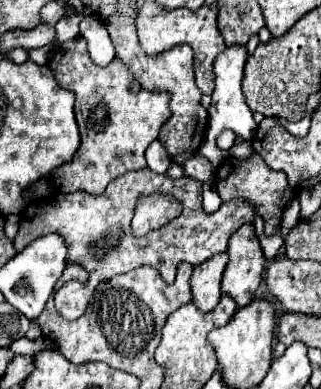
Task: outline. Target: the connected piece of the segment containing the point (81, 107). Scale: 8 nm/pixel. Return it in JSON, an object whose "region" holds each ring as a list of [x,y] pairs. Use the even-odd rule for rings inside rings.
{"region":[[[76,36],[68,42],[64,42],[62,46],[58,46],[48,62],[56,82],[66,88],[72,90],[76,94],[76,104],[74,104],[74,112],[76,112],[76,120],[80,126],[80,136],[82,136],[82,144],[76,150],[74,158],[62,166],[58,166],[52,172],[52,182],[54,188],[68,194],[68,192],[76,192],[76,190],[84,190],[90,194],[102,194],[106,190],[106,186],[116,180],[117,177],[131,170],[146,168],[146,158],[144,152],[150,146],[150,142],[154,142],[158,138],[158,132],[162,128],[162,124],[166,124],[166,120],[170,118],[170,94],[166,92],[150,92],[146,88],[140,88],[140,92],[132,92],[132,84],[136,82],[136,78],[132,76],[130,68],[126,68],[126,64],[122,60],[112,60],[112,64],[108,66],[98,66],[90,60],[88,54],[88,44],[84,36]]]}

